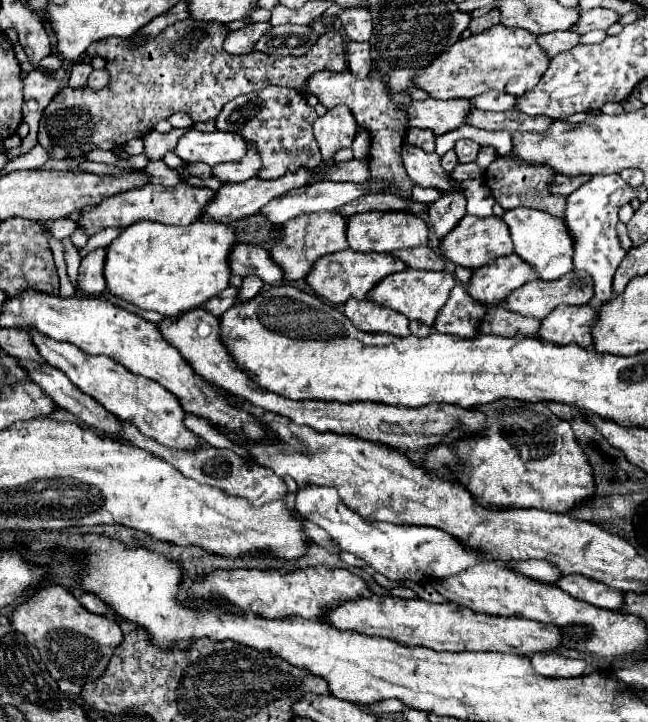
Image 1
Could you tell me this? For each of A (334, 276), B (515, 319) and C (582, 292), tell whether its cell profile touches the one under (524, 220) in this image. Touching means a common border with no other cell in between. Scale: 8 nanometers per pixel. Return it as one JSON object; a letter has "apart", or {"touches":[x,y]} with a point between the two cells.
{"A":"apart","B":"apart","C":{"touches":[555,278]}}

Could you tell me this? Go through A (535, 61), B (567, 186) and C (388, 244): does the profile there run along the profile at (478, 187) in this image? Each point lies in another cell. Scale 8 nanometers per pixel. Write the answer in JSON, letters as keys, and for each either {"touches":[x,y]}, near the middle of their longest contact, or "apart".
{"A":"apart","B":"apart","C":"apart"}

